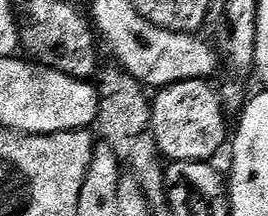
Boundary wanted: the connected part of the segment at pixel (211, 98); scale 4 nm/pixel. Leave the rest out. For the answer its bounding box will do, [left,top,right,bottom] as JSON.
[152,79,227,162]

